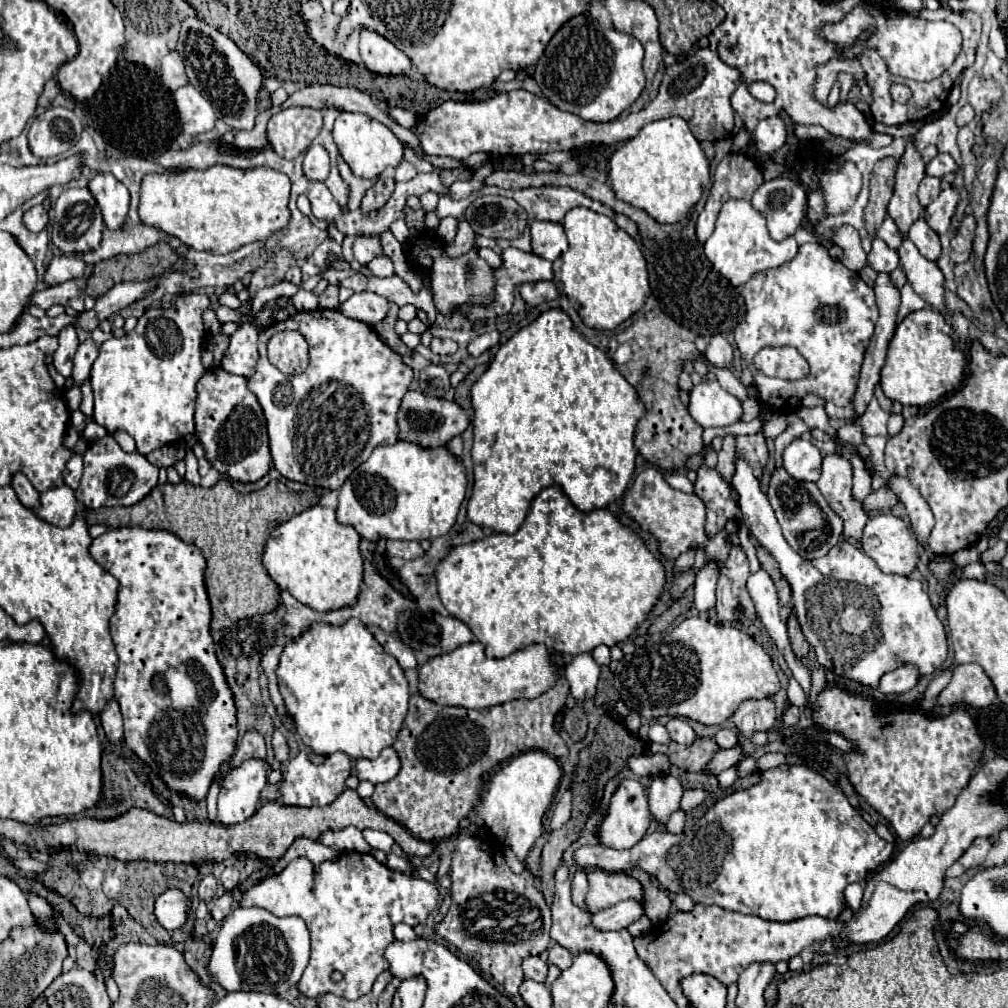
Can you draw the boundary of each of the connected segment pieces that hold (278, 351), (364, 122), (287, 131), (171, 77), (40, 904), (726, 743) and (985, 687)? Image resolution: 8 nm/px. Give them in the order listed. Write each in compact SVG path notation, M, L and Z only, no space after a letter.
M277 332L267 348L271 363L287 376L305 372L309 364L309 346L299 332Z
M341 112L339 118L335 120L333 138L335 144L339 146L343 160L359 178L377 178L387 166L397 166L403 158L403 144L395 138L395 134L381 122L369 118L367 114Z
M287 108L275 114L267 124L271 148L291 160L299 156L317 138L323 126L323 116L315 108Z
M173 50L163 58L163 66L161 66L161 80L169 90L175 90L179 86L183 86L187 82L187 74L185 74L185 66L181 56Z
M29 894L27 898L29 898L29 908L31 908L31 912L33 912L33 916L35 916L37 922L45 922L47 918L53 916L51 906L43 898L39 898L35 894Z
M721 728L717 734L715 734L715 742L719 744L719 748L731 748L737 744L737 734L733 730L727 730L727 728Z
M961 664L955 668L951 682L941 690L937 704L985 708L995 696L995 688L979 664Z

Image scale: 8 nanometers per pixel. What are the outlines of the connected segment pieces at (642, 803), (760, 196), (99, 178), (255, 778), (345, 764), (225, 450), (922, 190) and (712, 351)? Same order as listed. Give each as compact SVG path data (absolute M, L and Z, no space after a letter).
M623 778L609 800L607 814L601 820L599 828L595 830L595 838L599 844L605 844L607 848L617 848L617 850L633 848L633 844L637 844L645 838L649 824L651 824L651 812L649 812L649 802L647 802L643 786L637 780Z
M773 178L763 182L751 200L753 208L767 218L773 240L785 240L795 234L807 214L807 192L799 180Z
M97 172L89 180L89 190L95 196L105 226L107 228L119 228L125 222L127 210L129 210L129 192L127 188L111 174L111 172Z
M247 760L231 770L223 780L217 800L217 822L225 828L245 822L257 812L261 788L267 782L267 766L263 760Z
M299 752L287 768L287 774L283 778L281 784L281 802L289 804L289 806L303 806L303 808L311 808L311 806L325 806L329 802L333 802L343 790L345 790L345 780L351 774L351 760L347 754L343 752L335 752L331 756L327 756L325 764L315 766L307 760L307 752Z
M209 368L197 382L195 438L205 450L211 468L231 482L257 482L271 466L267 426L257 396L247 388L245 376L235 376L223 368Z
M925 176L923 182L919 184L919 204L927 208L939 196L939 192L941 192L941 180Z
M717 334L711 338L705 356L717 368L725 368L725 370L733 368L733 348L723 334Z

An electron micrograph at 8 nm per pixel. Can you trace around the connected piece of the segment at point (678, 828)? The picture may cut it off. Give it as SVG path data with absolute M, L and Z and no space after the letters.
M677 810L669 816L667 820L667 832L673 832L673 834L681 834L683 832L683 826L685 826L685 812L683 810Z

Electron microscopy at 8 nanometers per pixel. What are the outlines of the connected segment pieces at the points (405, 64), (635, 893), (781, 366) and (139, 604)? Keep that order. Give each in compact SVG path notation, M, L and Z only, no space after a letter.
M361 30L361 58L367 70L381 74L381 76L399 76L399 74L409 74L411 72L411 60L395 48L389 40L383 36Z
M587 870L589 892L587 892L587 908L595 914L599 910L611 908L621 900L641 900L641 884L633 880L629 874L609 874L603 870Z
M791 346L763 348L755 356L755 366L767 376L779 376L779 378L791 378L791 380L809 376L807 360L803 360L803 356Z
M145 528L109 530L93 540L89 552L99 566L119 580L119 598L111 616L111 638L119 656L115 696L125 722L125 744L153 772L159 772L159 778L171 792L201 802L213 776L231 760L237 746L233 694L215 658L215 644L209 632L211 608L203 584L205 558L199 548L185 544L175 534Z

